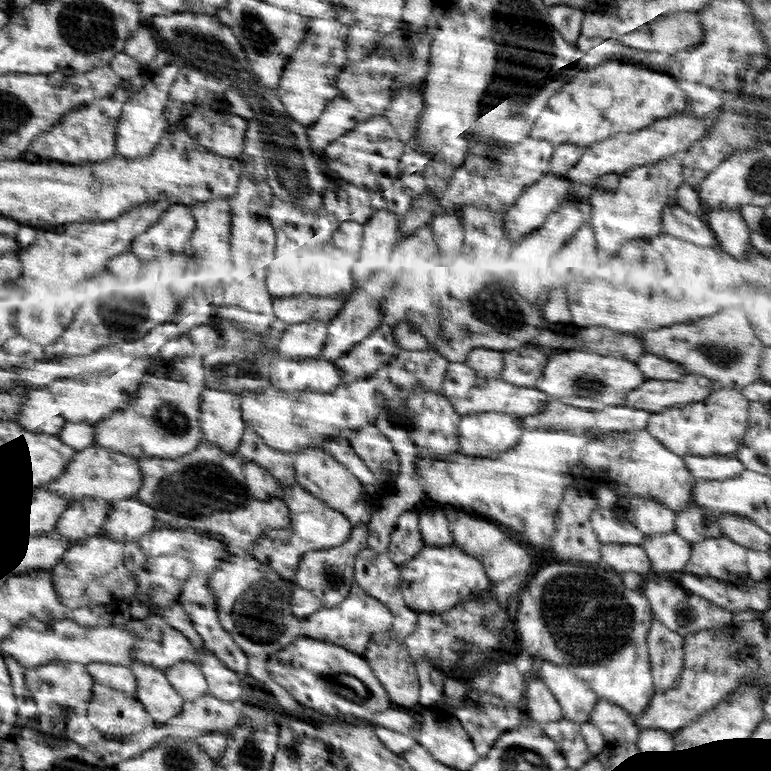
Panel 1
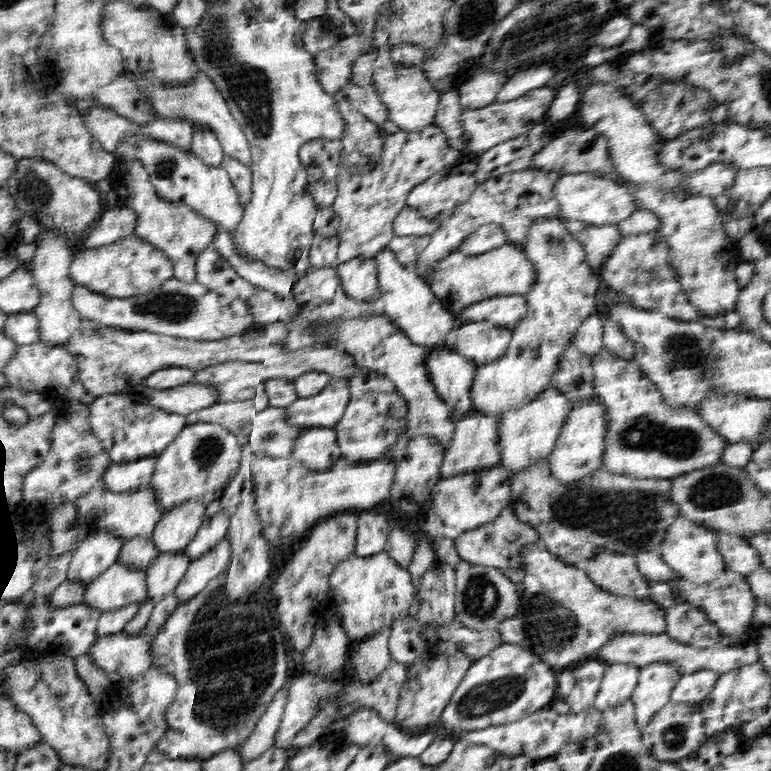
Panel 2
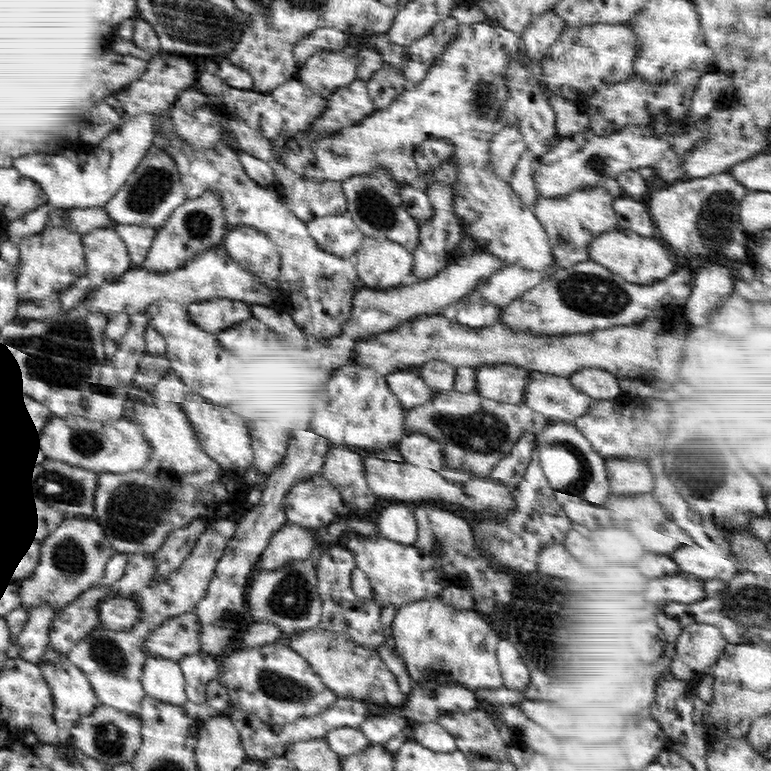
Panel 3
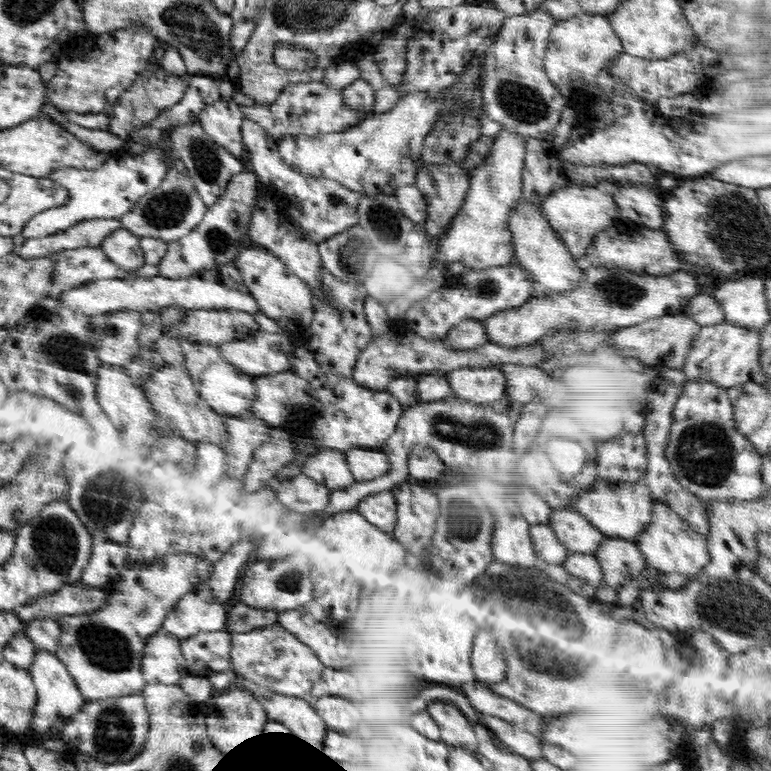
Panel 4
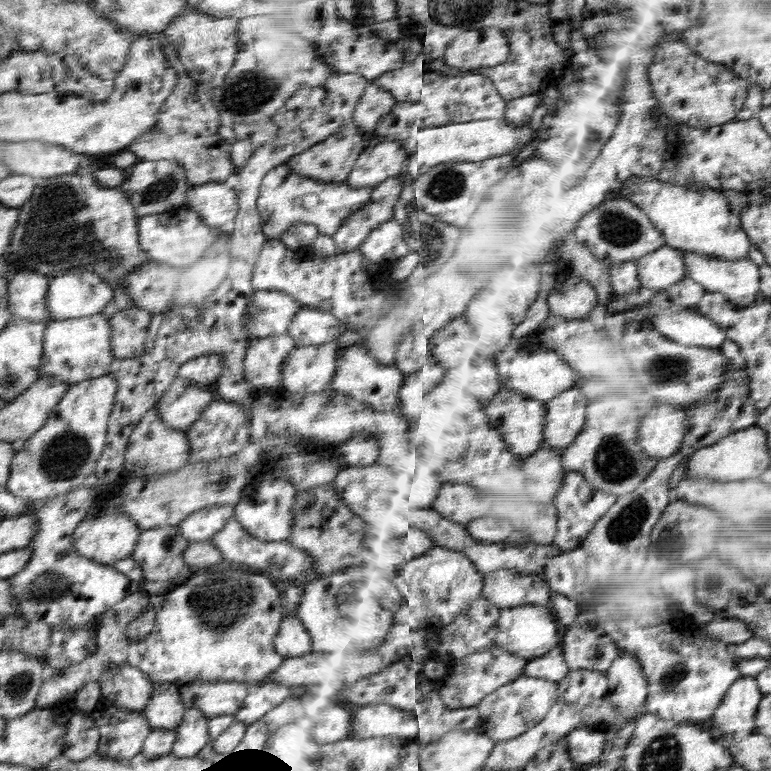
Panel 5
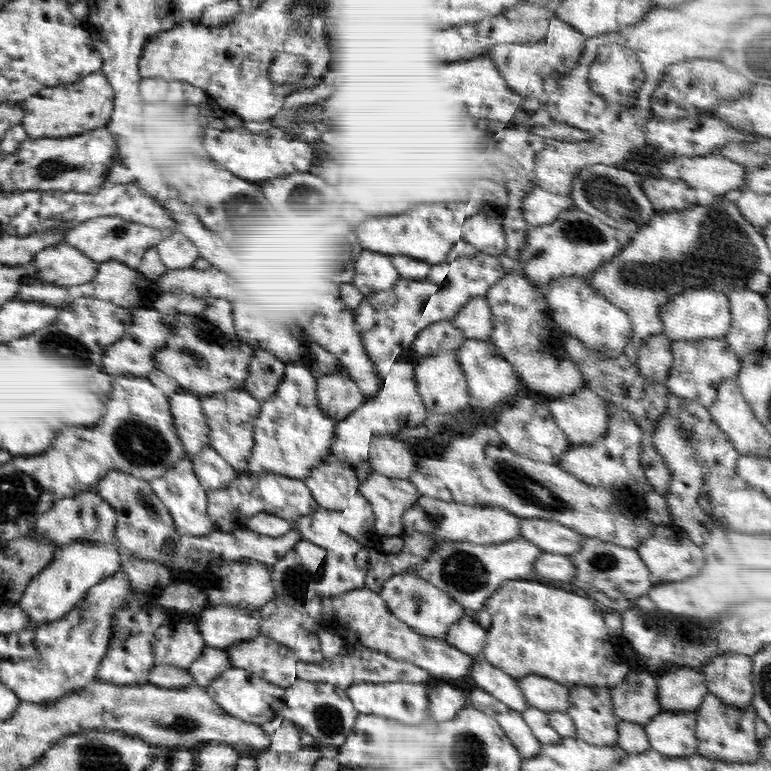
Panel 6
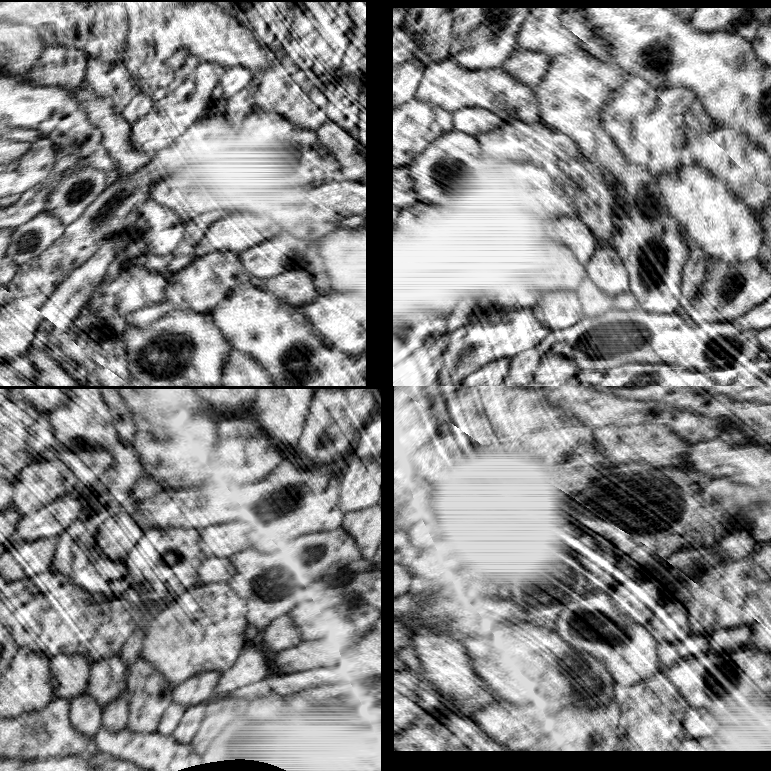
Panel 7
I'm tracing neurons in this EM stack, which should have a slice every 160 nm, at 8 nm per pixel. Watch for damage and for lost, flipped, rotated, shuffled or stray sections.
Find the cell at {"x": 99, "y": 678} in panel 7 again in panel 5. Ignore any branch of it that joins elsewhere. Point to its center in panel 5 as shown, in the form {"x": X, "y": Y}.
{"x": 163, "y": 712}

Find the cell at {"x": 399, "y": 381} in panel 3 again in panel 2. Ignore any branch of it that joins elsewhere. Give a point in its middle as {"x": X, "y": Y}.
{"x": 324, "y": 409}

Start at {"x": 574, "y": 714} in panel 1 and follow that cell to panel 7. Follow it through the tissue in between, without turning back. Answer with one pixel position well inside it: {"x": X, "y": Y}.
{"x": 278, "y": 635}

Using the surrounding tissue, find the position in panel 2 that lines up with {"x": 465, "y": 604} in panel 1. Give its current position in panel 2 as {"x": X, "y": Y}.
{"x": 343, "y": 627}

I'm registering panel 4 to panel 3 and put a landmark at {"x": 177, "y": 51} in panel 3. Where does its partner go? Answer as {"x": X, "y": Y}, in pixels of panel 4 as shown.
{"x": 200, "y": 73}

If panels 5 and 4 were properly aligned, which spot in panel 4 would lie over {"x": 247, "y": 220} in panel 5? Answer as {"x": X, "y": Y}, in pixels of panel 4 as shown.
{"x": 521, "y": 237}

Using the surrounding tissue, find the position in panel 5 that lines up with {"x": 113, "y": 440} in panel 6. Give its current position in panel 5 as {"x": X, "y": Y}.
{"x": 656, "y": 461}

